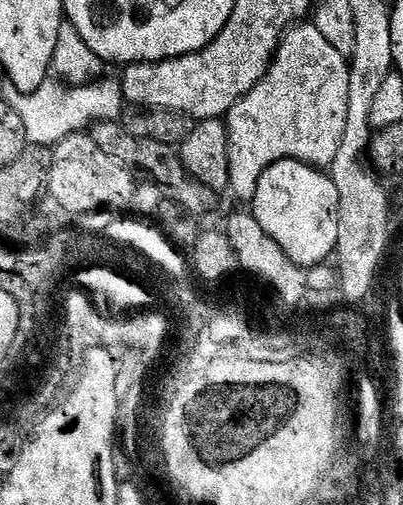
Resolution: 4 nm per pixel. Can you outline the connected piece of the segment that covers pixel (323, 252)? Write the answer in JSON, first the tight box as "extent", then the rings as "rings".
{"extent":[251,161,339,270],"rings":[[[277,161],[263,171],[251,202],[251,212],[267,235],[304,270],[326,264],[334,256],[339,239],[339,191],[335,191],[332,176],[321,173],[320,168],[301,161]]]}

